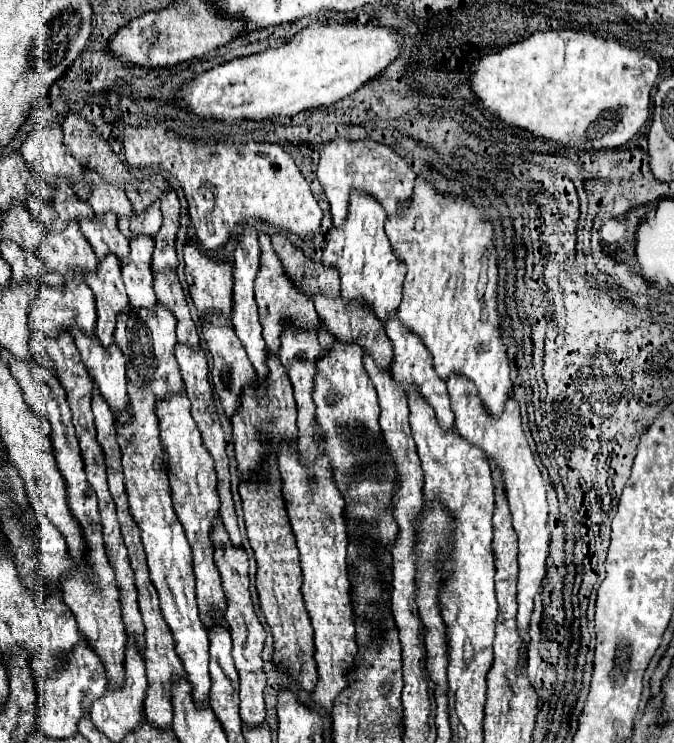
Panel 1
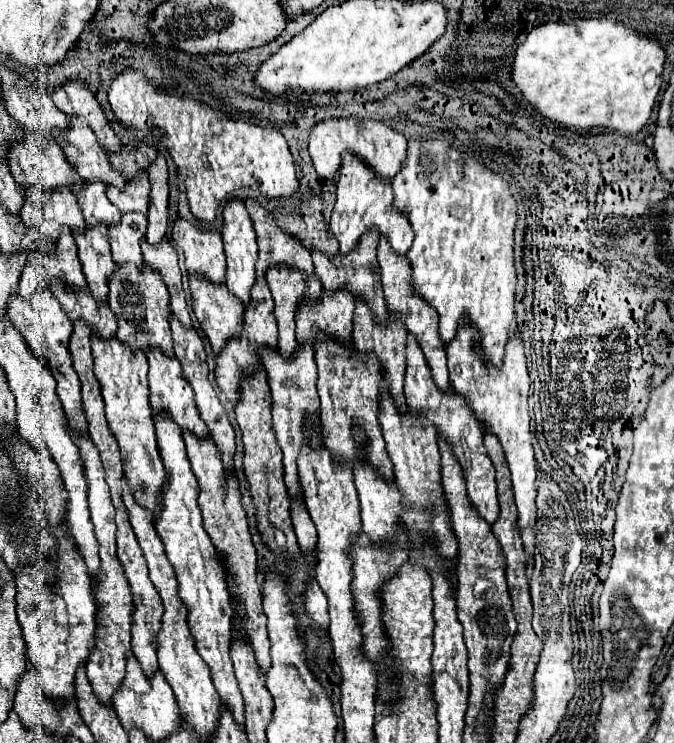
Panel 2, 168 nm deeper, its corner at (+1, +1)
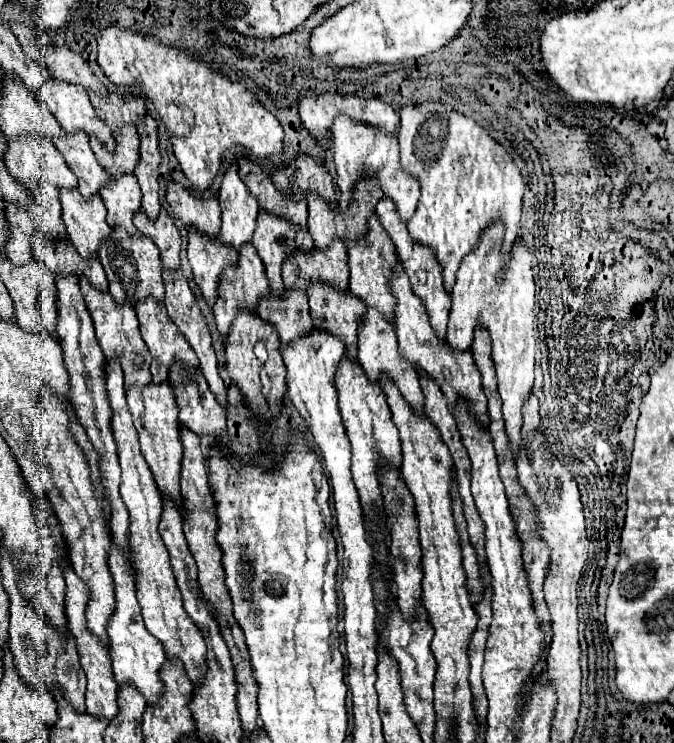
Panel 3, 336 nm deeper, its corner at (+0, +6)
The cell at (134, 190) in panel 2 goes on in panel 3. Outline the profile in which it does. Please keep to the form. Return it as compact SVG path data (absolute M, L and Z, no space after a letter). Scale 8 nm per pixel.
M124 124L122 128L118 128L118 136L114 136L114 140L116 140L114 152L106 152L106 148L102 148L102 144L98 144L96 140L90 140L90 146L106 172L130 174L134 170L134 164L138 164L140 144L134 124Z

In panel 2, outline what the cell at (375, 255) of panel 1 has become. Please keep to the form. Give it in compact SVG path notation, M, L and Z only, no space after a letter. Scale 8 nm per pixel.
M345 155L337 179L337 203L329 221L329 233L339 241L341 255L349 255L359 245L361 237L373 229L389 241L389 245L397 255L407 255L413 241L413 231L407 217L403 217L403 213L393 209L391 185L377 179L373 171L365 167L363 161L359 161L357 157Z

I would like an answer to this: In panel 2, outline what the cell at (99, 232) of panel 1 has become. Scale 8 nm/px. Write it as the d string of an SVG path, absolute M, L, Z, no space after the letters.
M89 183L85 187L73 189L73 193L75 193L77 201L79 201L79 207L83 211L87 227L93 227L93 225L111 227L111 225L119 225L121 223L121 213L107 199L105 189L107 187L103 183Z

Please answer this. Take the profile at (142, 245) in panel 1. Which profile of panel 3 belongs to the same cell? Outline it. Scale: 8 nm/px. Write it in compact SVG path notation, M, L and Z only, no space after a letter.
M134 174L110 176L106 188L100 192L106 208L108 208L108 226L122 226L128 232L136 232L132 224L132 216L142 208L140 204L140 186Z

